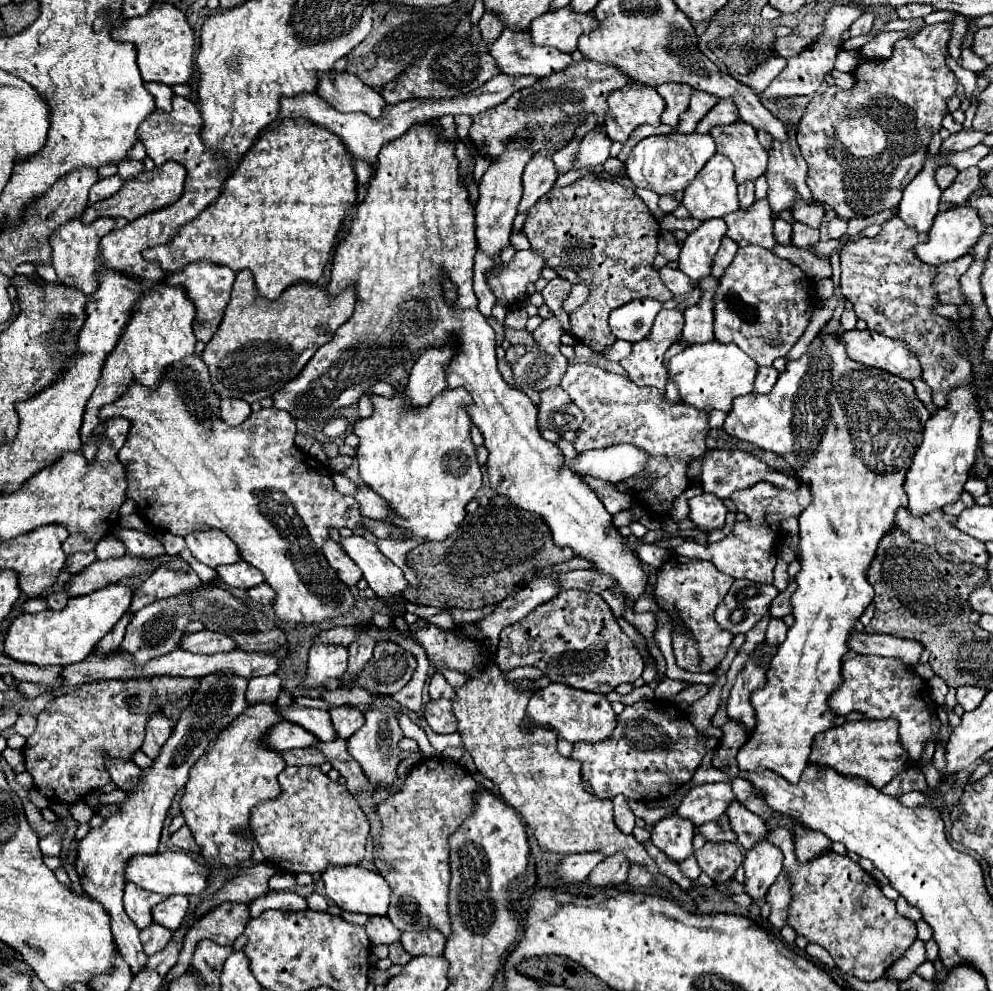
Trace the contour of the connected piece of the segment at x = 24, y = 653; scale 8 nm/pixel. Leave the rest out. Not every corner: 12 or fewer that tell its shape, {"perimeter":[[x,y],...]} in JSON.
{"perimeter":[[121,584],[21,614],[5,654],[35,666],[87,658],[129,610]]}

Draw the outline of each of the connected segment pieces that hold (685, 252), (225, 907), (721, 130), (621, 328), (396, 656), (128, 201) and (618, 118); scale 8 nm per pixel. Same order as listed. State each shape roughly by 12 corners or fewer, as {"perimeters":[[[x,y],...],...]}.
{"perimeters":[[[707,220],[681,246],[679,268],[699,282],[711,274],[725,236],[723,220]],[[223,902],[193,922],[175,968],[185,970],[197,942],[233,946],[249,922],[247,904]],[[751,124],[709,132],[735,166],[735,182],[767,170],[767,150]],[[653,298],[627,302],[609,316],[611,332],[639,342],[663,304]],[[379,642],[371,662],[327,690],[361,686],[371,694],[399,692],[415,672],[415,658],[395,642]],[[165,162],[127,180],[119,194],[91,204],[97,218],[129,222],[171,206],[183,194],[185,168]],[[629,82],[611,92],[603,128],[627,142],[641,124],[659,126],[657,90]]]}

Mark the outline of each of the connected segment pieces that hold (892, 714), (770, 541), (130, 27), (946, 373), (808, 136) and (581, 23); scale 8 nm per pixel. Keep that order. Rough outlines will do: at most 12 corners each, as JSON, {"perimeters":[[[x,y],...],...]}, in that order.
{"perimeters":[[[855,656],[827,700],[835,716],[895,718],[911,762],[937,706],[899,658]],[[769,482],[731,494],[747,514],[721,542],[685,540],[687,558],[709,560],[731,578],[773,582],[781,520],[809,504],[801,482]],[[167,2],[111,30],[145,82],[189,82],[195,38]],[[899,216],[841,250],[841,290],[869,330],[915,350],[941,408],[973,370],[935,312],[927,234]],[[951,24],[859,62],[797,128],[839,218],[897,208],[957,76]],[[569,6],[531,22],[533,42],[575,52],[597,26]]]}

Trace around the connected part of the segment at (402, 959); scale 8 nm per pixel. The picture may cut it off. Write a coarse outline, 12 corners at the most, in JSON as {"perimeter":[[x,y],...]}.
{"perimeter":[[399,942],[389,946],[389,960],[393,964],[407,964],[411,956]]}

